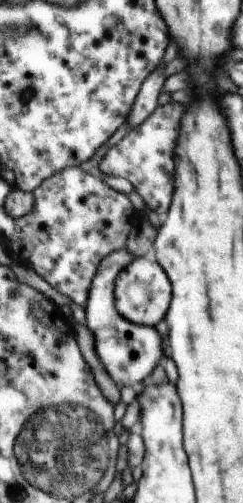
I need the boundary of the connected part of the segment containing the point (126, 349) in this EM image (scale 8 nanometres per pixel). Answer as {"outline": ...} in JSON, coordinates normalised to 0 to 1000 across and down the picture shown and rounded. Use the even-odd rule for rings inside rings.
{"outline":[[[514,493],[473,497],[461,505],[436,507],[412,519],[399,543],[383,553],[362,596],[346,618],[354,640],[387,670],[387,692],[395,694],[412,722],[428,726],[457,753],[473,757],[490,773],[531,767],[564,773],[572,763],[605,757],[617,744],[663,714],[671,702],[671,670],[638,648],[584,648],[535,640],[523,632],[498,630],[477,616],[469,600],[469,563],[481,547],[498,543],[556,513]]]}

